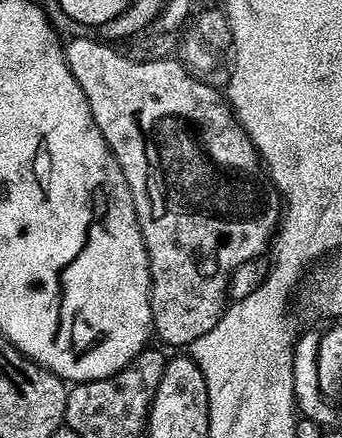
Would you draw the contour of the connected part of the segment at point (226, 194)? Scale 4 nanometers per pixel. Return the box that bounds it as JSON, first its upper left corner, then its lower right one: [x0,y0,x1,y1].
[65,36,281,347]

